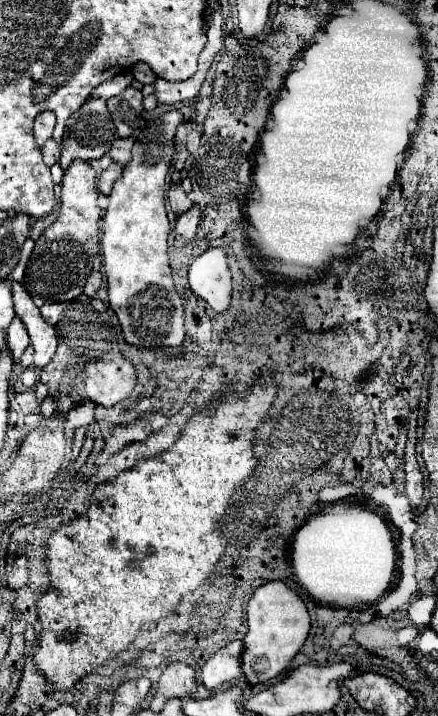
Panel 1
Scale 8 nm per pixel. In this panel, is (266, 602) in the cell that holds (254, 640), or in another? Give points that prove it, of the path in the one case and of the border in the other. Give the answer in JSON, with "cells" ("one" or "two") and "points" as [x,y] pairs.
{"cells":"one","points":[[263,631]]}

